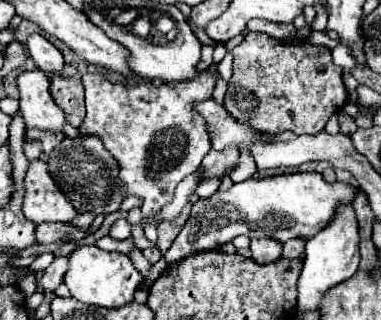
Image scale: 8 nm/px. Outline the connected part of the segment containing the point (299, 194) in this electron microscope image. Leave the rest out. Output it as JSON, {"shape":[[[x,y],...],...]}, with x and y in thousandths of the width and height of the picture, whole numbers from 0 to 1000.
{"shape":[[[751,541],[751,547],[714,547],[714,553],[656,553],[635,572],[614,572],[598,597],[572,597],[546,622],[520,622],[504,641],[499,678],[488,703],[478,709],[472,734],[457,747],[451,772],[436,791],[436,822],[451,834],[457,822],[472,822],[478,809],[530,791],[530,784],[562,784],[588,759],[604,759],[625,734],[646,741],[719,741],[730,753],[756,753],[766,741],[803,741],[814,747],[829,722],[856,709],[866,697],[866,678],[877,672],[887,634],[919,634],[934,616],[934,591],[924,578],[903,578],[892,566],[856,572],[840,541]]]}

